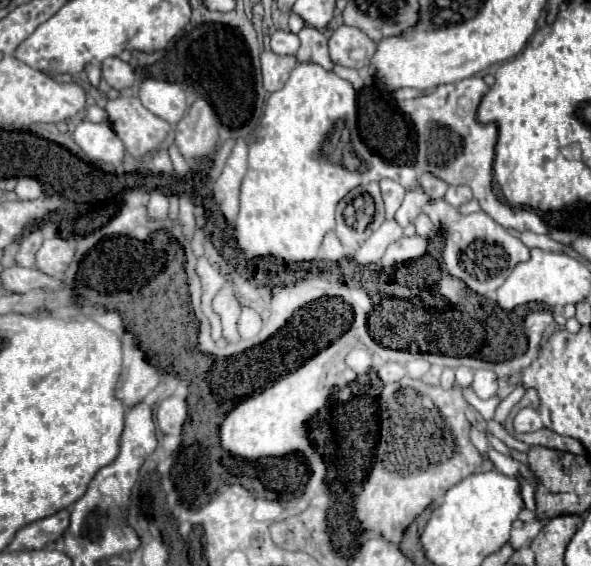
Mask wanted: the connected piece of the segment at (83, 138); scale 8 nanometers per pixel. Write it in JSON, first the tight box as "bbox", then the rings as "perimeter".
{"bbox":[74,120,124,166],"perimeter":[[[80,120],[74,130],[74,142],[88,154],[92,162],[118,166],[124,156],[124,146],[108,122]]]}

